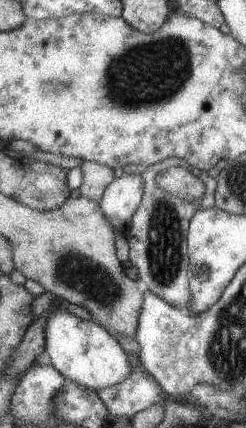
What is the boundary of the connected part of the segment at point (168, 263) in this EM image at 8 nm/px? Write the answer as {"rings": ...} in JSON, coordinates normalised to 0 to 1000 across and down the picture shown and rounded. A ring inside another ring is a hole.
{"rings":[[[724,369],[663,371],[663,379],[577,393],[573,404],[581,409],[577,467],[561,491],[545,502],[533,502],[524,528],[496,542],[524,570],[520,610],[549,621],[561,664],[577,675],[598,675],[703,717],[744,720],[744,713],[768,703],[772,689],[756,645],[756,633],[768,626],[756,547],[768,540],[772,514],[793,505],[793,493],[870,484],[878,425],[833,400]],[[707,388],[744,390],[817,418],[829,442],[825,460],[809,470],[728,465],[638,430],[630,418],[642,409]]]}

